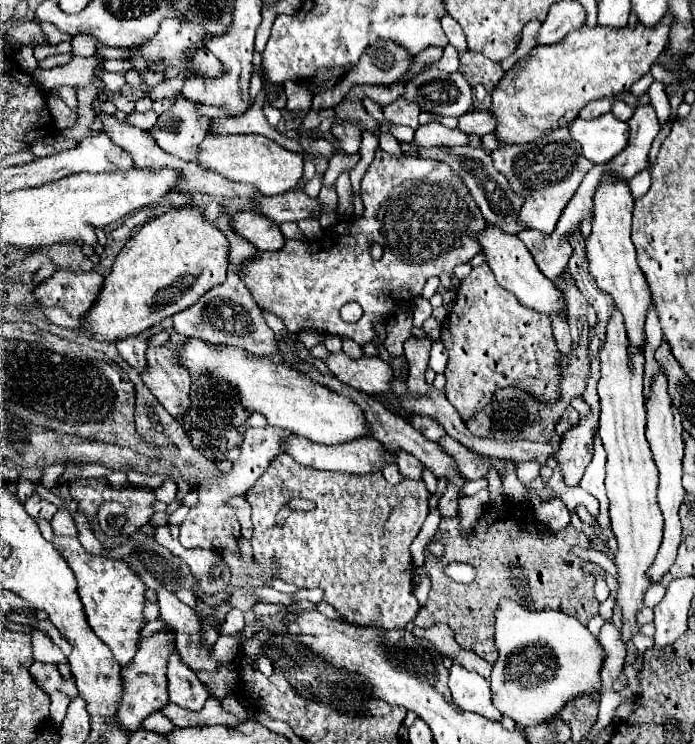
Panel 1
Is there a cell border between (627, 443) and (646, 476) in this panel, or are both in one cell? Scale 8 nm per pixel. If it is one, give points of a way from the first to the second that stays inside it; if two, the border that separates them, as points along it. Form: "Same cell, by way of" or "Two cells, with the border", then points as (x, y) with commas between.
Same cell, by way of (638, 459)

